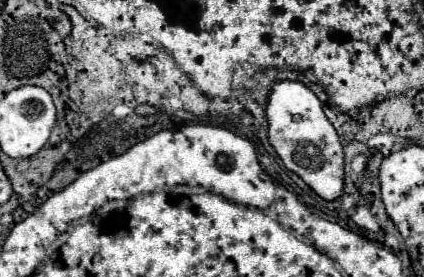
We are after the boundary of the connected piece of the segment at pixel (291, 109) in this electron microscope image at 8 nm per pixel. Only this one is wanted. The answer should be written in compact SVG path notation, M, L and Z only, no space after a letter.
M297 80L275 82L267 98L269 144L287 170L295 172L321 198L335 200L343 194L343 148L333 124L325 118L319 98Z

